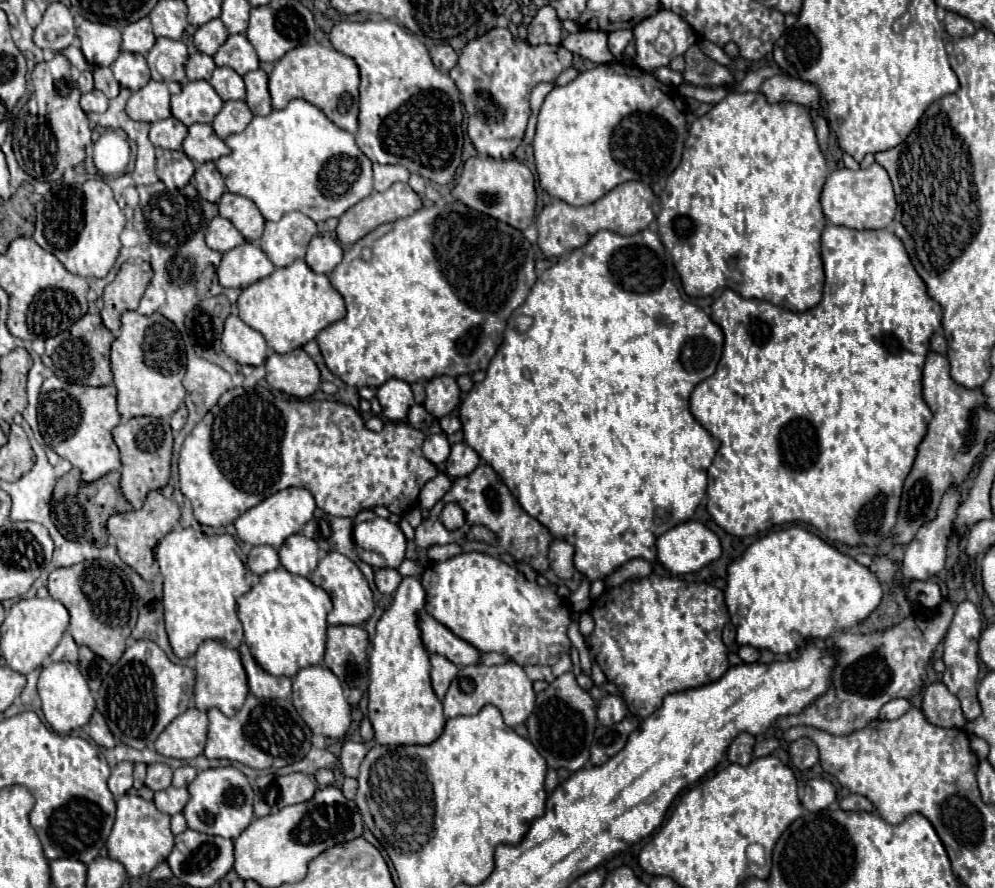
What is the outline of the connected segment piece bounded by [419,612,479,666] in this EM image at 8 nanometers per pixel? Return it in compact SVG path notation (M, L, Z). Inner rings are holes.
M421 612L419 614L419 630L421 630L423 646L427 648L429 654L441 654L457 666L477 664L479 650L475 650L465 640L457 638L449 628L445 628L433 616Z

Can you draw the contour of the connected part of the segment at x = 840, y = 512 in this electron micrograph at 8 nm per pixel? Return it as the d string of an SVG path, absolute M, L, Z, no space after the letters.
M827 224L825 230L821 234L821 258L823 260L823 268L825 274L822 299L815 308L811 310L805 310L805 312L789 312L789 310L783 310L771 302L763 302L763 300L745 300L741 298L735 290L723 290L720 298L717 299L712 306L711 318L712 320L722 328L724 334L724 345L721 359L719 360L717 370L711 378L703 380L701 384L695 386L693 394L691 394L691 414L695 416L695 420L707 430L713 434L713 438L717 438L721 442L721 446L712 461L711 466L707 470L709 477L709 484L707 484L707 510L711 517L725 532L729 532L731 536L751 536L751 534L757 534L757 532L765 532L769 530L771 526L779 526L779 524L791 523L805 523L815 526L821 534L825 534L829 540L835 540L835 542L841 542L841 544L847 544L847 546L879 546L891 532L893 532L893 526L897 524L897 510L899 510L899 500L901 500L901 488L903 488L903 482L907 478L907 474L911 472L911 466L913 466L913 460L917 456L917 446L919 442L923 440L925 432L927 432L927 424L931 420L931 410L929 406L925 404L923 400L923 392L921 392L921 374L923 374L923 364L925 364L925 356L927 356L927 350L929 350L929 338L935 330L939 330L941 326L941 306L931 300L927 296L927 288L925 288L925 282L919 278L919 274L915 272L901 240L891 232L891 230L851 230L851 228L845 228L845 226L835 226L835 224Z

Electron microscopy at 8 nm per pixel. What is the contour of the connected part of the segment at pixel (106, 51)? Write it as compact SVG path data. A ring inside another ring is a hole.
M83 20L77 36L87 62L93 66L111 66L121 52L121 32L113 26Z

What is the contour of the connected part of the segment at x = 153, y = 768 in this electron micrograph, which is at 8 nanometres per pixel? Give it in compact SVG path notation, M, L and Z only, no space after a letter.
M149 764L147 766L147 780L145 784L151 790L163 790L171 786L171 778L173 778L173 770L165 764Z

